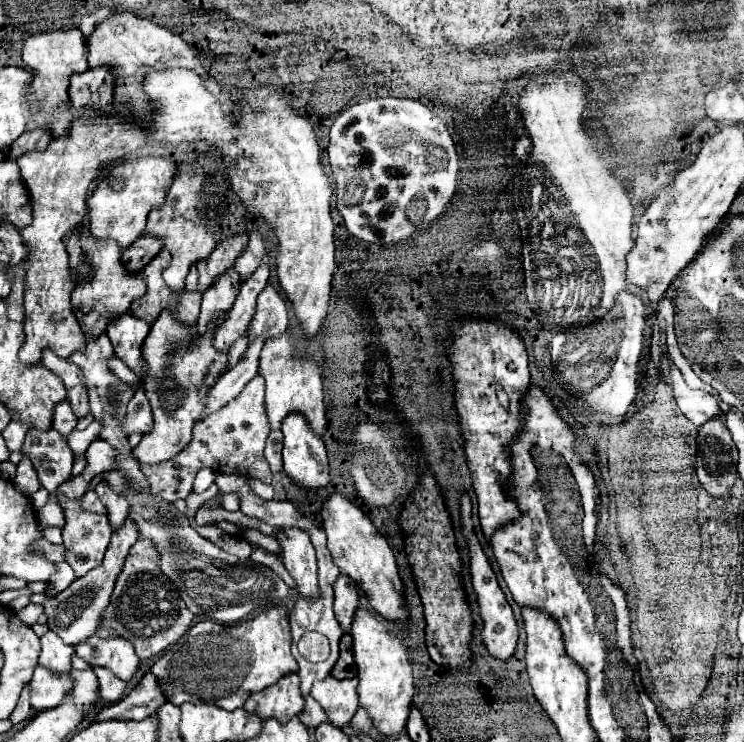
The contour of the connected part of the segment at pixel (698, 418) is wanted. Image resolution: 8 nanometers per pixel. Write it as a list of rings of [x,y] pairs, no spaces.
[[[672,367],[670,371],[670,377],[668,377],[670,385],[674,387],[674,397],[676,397],[676,403],[680,407],[680,411],[694,423],[694,425],[702,425],[710,419],[722,419],[724,421],[724,413],[720,411],[718,407],[718,401],[704,393],[704,391],[692,391],[684,379],[682,379],[682,373]]]

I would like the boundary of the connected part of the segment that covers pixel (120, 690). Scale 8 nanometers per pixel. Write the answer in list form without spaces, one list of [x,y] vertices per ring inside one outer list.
[[[94,667],[94,673],[96,673],[96,677],[100,679],[102,699],[104,699],[106,703],[116,703],[116,701],[120,701],[122,695],[124,695],[126,683],[120,681],[114,673],[110,673],[108,669],[102,669],[102,667]]]

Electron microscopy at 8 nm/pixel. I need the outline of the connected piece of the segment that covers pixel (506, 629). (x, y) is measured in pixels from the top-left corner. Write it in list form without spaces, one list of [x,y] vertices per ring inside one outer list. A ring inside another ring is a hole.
[[[464,493],[460,497],[460,519],[462,519],[462,533],[466,537],[466,543],[468,543],[468,549],[470,549],[470,577],[472,577],[472,587],[476,591],[476,597],[478,597],[478,605],[480,605],[480,615],[482,615],[482,641],[488,649],[488,653],[494,657],[494,659],[500,659],[500,661],[508,661],[514,651],[516,651],[516,643],[518,643],[518,625],[516,625],[516,619],[512,615],[512,609],[496,581],[496,575],[474,535],[474,525],[472,525],[472,503],[470,503],[470,497]]]

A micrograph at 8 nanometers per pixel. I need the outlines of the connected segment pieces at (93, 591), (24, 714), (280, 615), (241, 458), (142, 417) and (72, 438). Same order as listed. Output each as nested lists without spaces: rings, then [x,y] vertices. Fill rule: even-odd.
[[[128,519],[122,529],[118,529],[118,531],[112,533],[110,547],[106,551],[104,563],[100,567],[96,567],[88,575],[76,579],[68,589],[64,589],[62,593],[58,593],[56,597],[44,601],[44,615],[48,617],[48,627],[66,645],[72,645],[74,647],[74,645],[82,643],[82,639],[94,635],[96,627],[100,625],[100,615],[106,609],[106,605],[110,601],[110,595],[114,591],[114,583],[116,583],[116,577],[118,577],[118,573],[122,569],[122,561],[126,559],[126,553],[136,543],[136,539],[138,539],[136,525]]]
[[[28,685],[24,687],[24,691],[22,691],[22,695],[20,695],[20,701],[18,701],[18,705],[16,705],[16,709],[12,711],[12,715],[8,717],[14,725],[18,725],[18,723],[22,723],[22,721],[26,721],[30,717],[30,695],[28,695]]]
[[[286,607],[266,609],[258,617],[238,625],[222,625],[204,619],[196,621],[176,645],[160,655],[152,673],[158,677],[160,687],[170,695],[170,703],[174,705],[190,701],[234,711],[242,707],[252,693],[274,685],[280,677],[298,669],[290,647],[292,637]]]
[[[256,375],[242,393],[230,401],[224,409],[212,413],[208,419],[196,423],[192,441],[174,459],[160,465],[140,465],[142,473],[148,477],[150,493],[174,503],[186,499],[192,493],[192,481],[198,469],[210,467],[216,473],[236,473],[244,477],[260,479],[262,483],[272,481],[268,461],[264,457],[264,443],[270,433],[268,417],[264,411],[264,379]]]
[[[142,387],[136,391],[134,399],[128,403],[124,427],[128,433],[132,433],[132,431],[148,433],[152,429],[152,411],[150,411],[150,403],[148,403]]]
[[[94,420],[86,429],[74,429],[67,437],[67,444],[76,455],[85,453],[89,445],[94,441],[103,425],[100,421]]]

